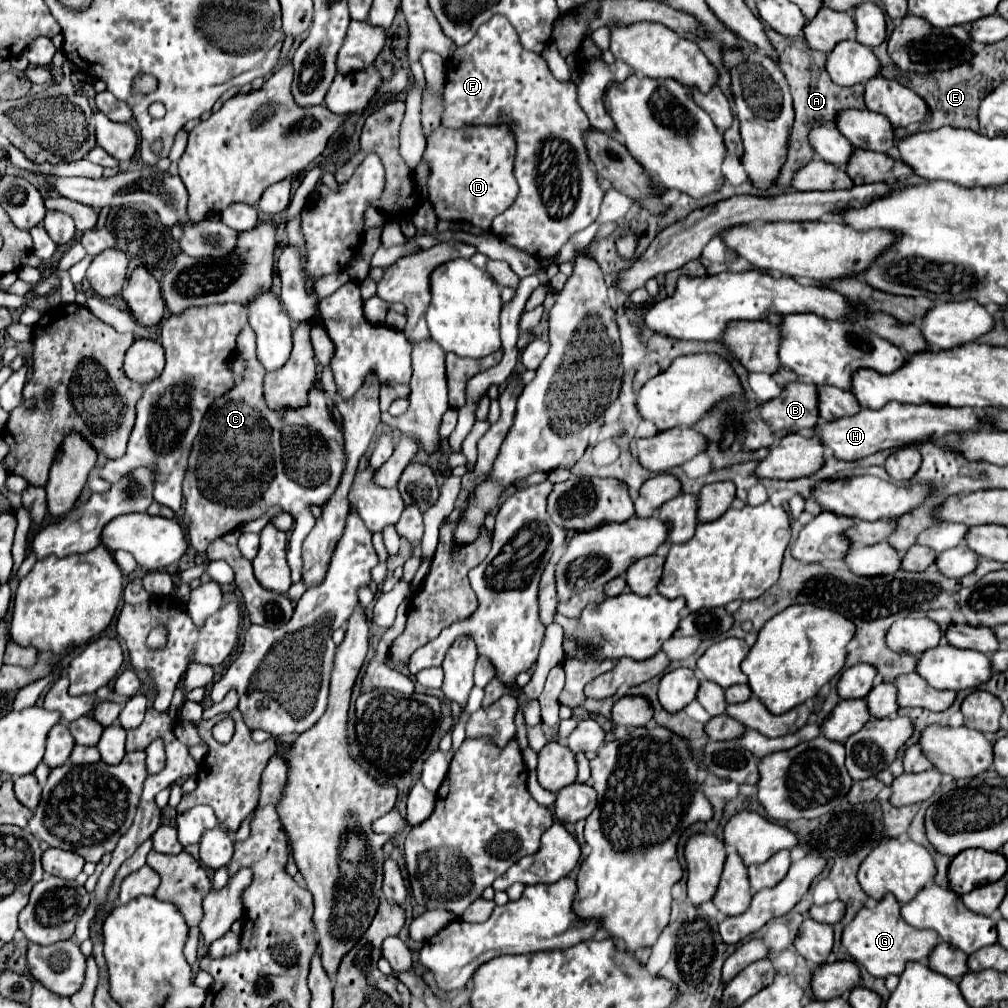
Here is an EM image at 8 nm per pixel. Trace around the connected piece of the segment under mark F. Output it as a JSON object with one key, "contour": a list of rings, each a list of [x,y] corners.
{"contour":[[[494,16],[486,22],[478,34],[448,60],[448,82],[442,98],[442,126],[462,128],[478,124],[498,124],[500,118],[510,122],[516,138],[516,164],[514,176],[520,192],[514,204],[494,218],[492,232],[506,240],[510,246],[526,250],[538,258],[552,258],[562,244],[578,230],[590,226],[600,212],[604,190],[590,168],[590,160],[584,148],[584,132],[590,130],[590,122],[578,104],[578,88],[574,82],[558,82],[546,60],[530,50],[524,50],[518,42],[516,30],[504,16]]]}

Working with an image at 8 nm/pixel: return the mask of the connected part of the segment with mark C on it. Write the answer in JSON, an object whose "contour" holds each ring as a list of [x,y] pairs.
{"contour":[[[246,324],[238,334],[236,352],[240,358],[246,360],[246,370],[242,374],[242,380],[228,394],[220,396],[210,406],[210,410],[202,420],[200,432],[194,440],[194,448],[190,454],[186,478],[184,478],[182,526],[188,534],[192,548],[198,554],[206,554],[208,546],[216,538],[224,536],[230,530],[236,530],[244,522],[256,520],[266,512],[268,506],[278,504],[284,512],[294,516],[294,530],[291,532],[286,558],[292,570],[292,582],[298,582],[302,578],[302,568],[298,568],[298,556],[302,552],[302,542],[306,534],[312,530],[310,504],[322,506],[336,490],[336,484],[344,470],[346,458],[344,458],[342,432],[334,426],[326,398],[318,388],[310,390],[310,402],[304,408],[270,410],[266,406],[262,398],[262,380],[266,372],[262,364],[258,364],[256,360],[256,334],[250,328],[250,324]]]}

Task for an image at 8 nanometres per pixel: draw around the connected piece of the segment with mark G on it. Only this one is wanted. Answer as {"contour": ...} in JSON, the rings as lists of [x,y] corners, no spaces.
{"contour":[[[886,894],[874,910],[866,906],[860,908],[854,920],[848,926],[844,926],[842,932],[842,946],[858,964],[862,964],[876,978],[902,974],[906,962],[924,960],[936,944],[938,934],[934,934],[934,930],[918,930],[902,920],[900,904],[892,894]]]}

